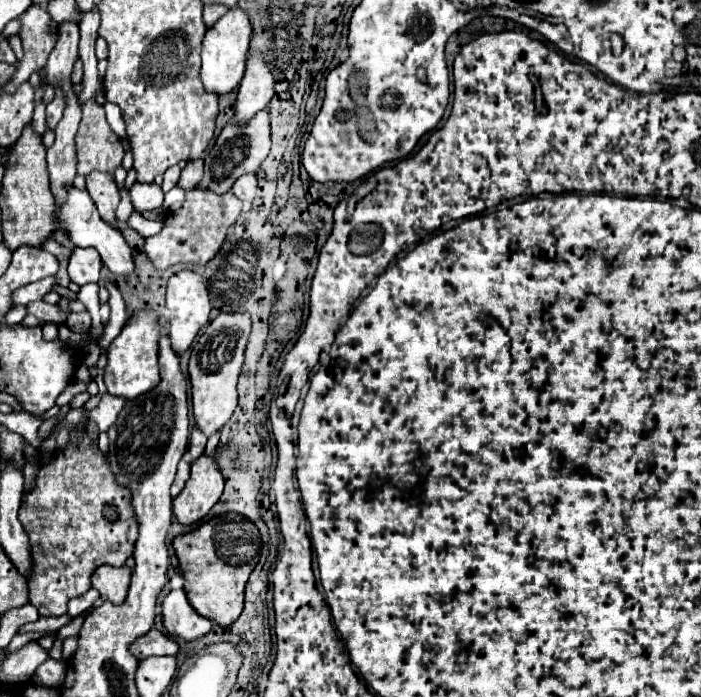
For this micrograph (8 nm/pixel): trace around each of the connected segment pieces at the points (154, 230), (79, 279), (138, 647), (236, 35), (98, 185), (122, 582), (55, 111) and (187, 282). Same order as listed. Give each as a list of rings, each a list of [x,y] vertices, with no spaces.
[[[136,210],[128,216],[126,224],[128,224],[134,232],[138,232],[140,236],[144,236],[144,238],[158,234],[158,232],[162,230],[162,226],[164,226],[162,220],[150,220],[150,218],[144,218],[144,216],[142,216],[140,212],[136,212]]]
[[[74,248],[70,256],[70,264],[68,264],[68,274],[72,282],[76,282],[78,286],[88,284],[88,282],[98,282],[100,270],[102,270],[102,260],[100,260],[98,250]]]
[[[152,628],[148,634],[136,638],[130,644],[130,652],[138,660],[144,660],[150,656],[174,656],[178,652],[178,644],[172,638],[168,638],[166,634],[162,634],[160,630]]]
[[[240,8],[228,10],[226,16],[222,16],[212,28],[208,28],[208,32],[202,40],[202,70],[200,70],[202,84],[208,92],[224,96],[224,94],[230,94],[240,84],[240,80],[244,76],[250,34],[252,34],[250,20],[248,20],[246,12],[242,12]]]
[[[90,172],[86,176],[86,188],[88,188],[88,194],[94,200],[102,220],[106,224],[114,224],[116,222],[114,212],[120,202],[120,194],[118,194],[114,176],[104,174],[104,172]]]
[[[100,566],[92,574],[92,588],[96,588],[106,600],[112,604],[122,604],[126,600],[130,586],[130,568],[114,568],[114,566]]]
[[[54,88],[56,90],[56,96],[54,100],[46,106],[46,124],[50,128],[56,128],[56,124],[62,120],[62,114],[64,114],[64,108],[66,108],[66,98],[62,94],[62,88]]]
[[[182,270],[176,272],[170,280],[168,280],[168,294],[166,294],[166,318],[170,320],[170,338],[172,338],[172,350],[182,356],[192,340],[196,338],[198,330],[208,322],[210,316],[210,298],[208,298],[208,290],[204,286],[204,280],[200,274],[190,272],[190,270]]]

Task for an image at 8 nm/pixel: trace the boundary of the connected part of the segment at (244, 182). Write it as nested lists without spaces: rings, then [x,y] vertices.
[[[244,174],[244,176],[240,176],[240,178],[234,182],[232,192],[234,192],[240,200],[252,202],[252,200],[256,198],[256,192],[258,192],[256,176],[254,176],[254,174]]]

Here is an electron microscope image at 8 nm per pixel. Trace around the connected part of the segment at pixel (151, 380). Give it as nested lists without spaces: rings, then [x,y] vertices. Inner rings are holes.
[[[138,312],[128,318],[120,336],[112,340],[108,346],[108,364],[104,368],[104,384],[110,394],[122,396],[126,400],[134,400],[140,394],[152,390],[160,382],[158,374],[158,316],[154,312]]]

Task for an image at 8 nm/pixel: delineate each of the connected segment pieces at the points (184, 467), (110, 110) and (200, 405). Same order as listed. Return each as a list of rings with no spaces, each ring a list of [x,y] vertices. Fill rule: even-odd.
[[[182,460],[182,462],[178,464],[176,480],[174,480],[172,488],[170,488],[170,494],[172,494],[172,496],[178,496],[178,494],[180,494],[180,490],[184,488],[184,484],[186,484],[186,480],[188,480],[188,478],[190,478],[190,464]]]
[[[106,102],[106,118],[108,118],[108,124],[112,126],[112,130],[120,136],[120,140],[124,142],[124,150],[128,150],[128,142],[126,142],[126,130],[124,130],[124,120],[122,120],[122,112],[116,104],[112,102]]]
[[[220,312],[202,332],[196,346],[192,348],[188,374],[192,384],[192,408],[196,428],[204,436],[220,432],[230,420],[236,404],[236,380],[244,362],[244,348],[250,334],[250,316],[246,312]]]

